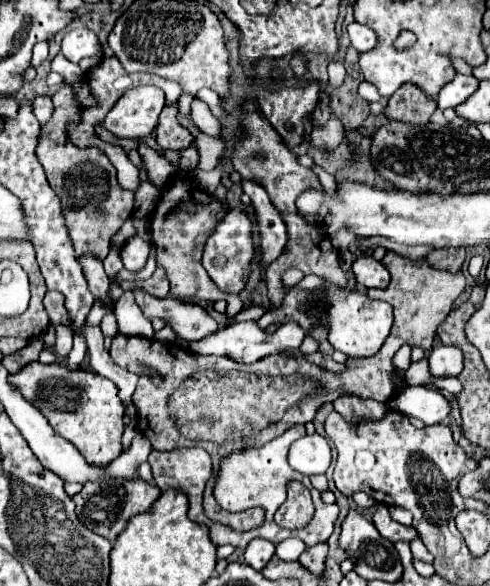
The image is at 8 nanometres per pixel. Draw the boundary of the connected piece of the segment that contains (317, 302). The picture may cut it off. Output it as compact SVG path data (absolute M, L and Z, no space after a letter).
M304 275L302 281L298 281L282 299L282 303L278 307L272 307L262 319L258 319L258 325L262 325L262 329L278 323L288 323L294 321L298 323L306 333L310 333L312 329L326 327L328 329L328 343L348 355L348 357L372 357L382 343L386 341L390 327L392 327L392 307L384 301L374 301L368 295L364 295L358 289L350 289L350 287L338 287L318 275Z

